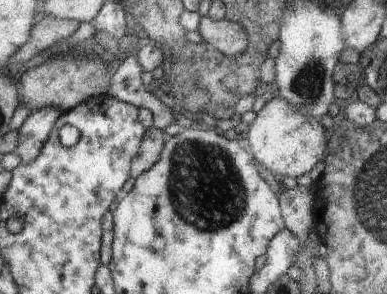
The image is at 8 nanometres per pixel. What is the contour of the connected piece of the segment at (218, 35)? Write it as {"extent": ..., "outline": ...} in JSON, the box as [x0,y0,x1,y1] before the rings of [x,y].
{"extent":[199,16,251,57],"outline":[[[204,16],[199,22],[200,36],[204,44],[214,46],[218,55],[224,57],[242,54],[251,41],[248,32],[241,23],[220,19],[219,21]]]}

